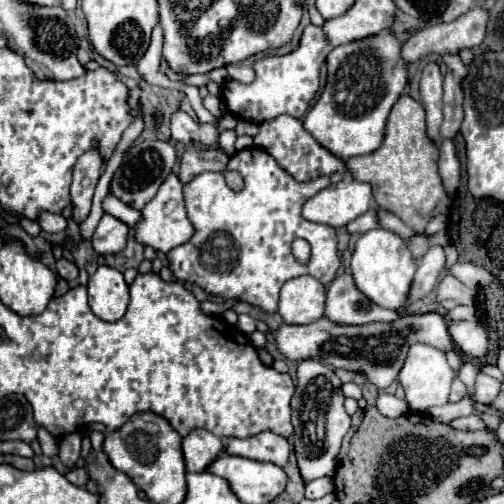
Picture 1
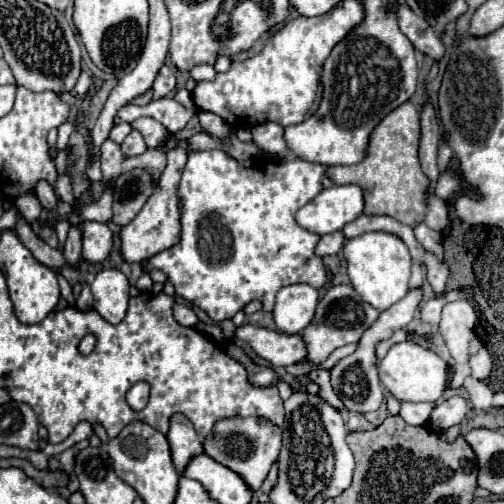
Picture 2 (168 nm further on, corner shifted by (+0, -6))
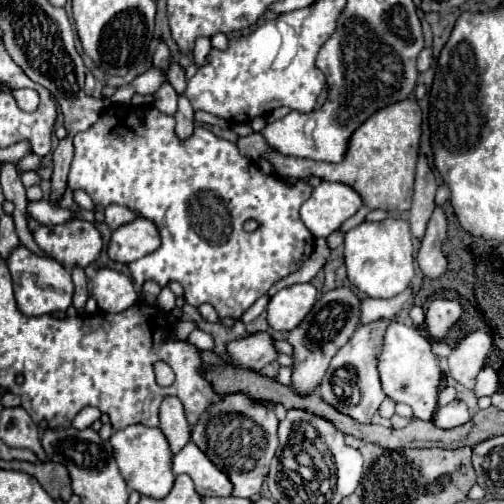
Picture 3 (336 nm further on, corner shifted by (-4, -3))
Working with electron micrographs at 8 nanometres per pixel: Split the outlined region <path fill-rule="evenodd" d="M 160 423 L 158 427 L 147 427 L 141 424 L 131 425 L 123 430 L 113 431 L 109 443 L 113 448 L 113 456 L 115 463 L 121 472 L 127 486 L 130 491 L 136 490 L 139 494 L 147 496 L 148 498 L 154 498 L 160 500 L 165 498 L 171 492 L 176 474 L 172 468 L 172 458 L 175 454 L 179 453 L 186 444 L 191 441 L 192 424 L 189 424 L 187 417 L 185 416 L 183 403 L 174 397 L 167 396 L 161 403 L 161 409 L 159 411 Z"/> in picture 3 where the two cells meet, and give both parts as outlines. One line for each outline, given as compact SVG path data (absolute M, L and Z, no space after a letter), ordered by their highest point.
M167 396L161 403L159 411L159 429L165 434L172 454L179 453L191 441L192 424L185 416L183 403L174 397Z
M131 425L123 430L113 431L108 441L113 448L115 463L130 491L136 490L139 494L155 500L165 498L171 492L176 478L172 468L174 454L159 427Z

